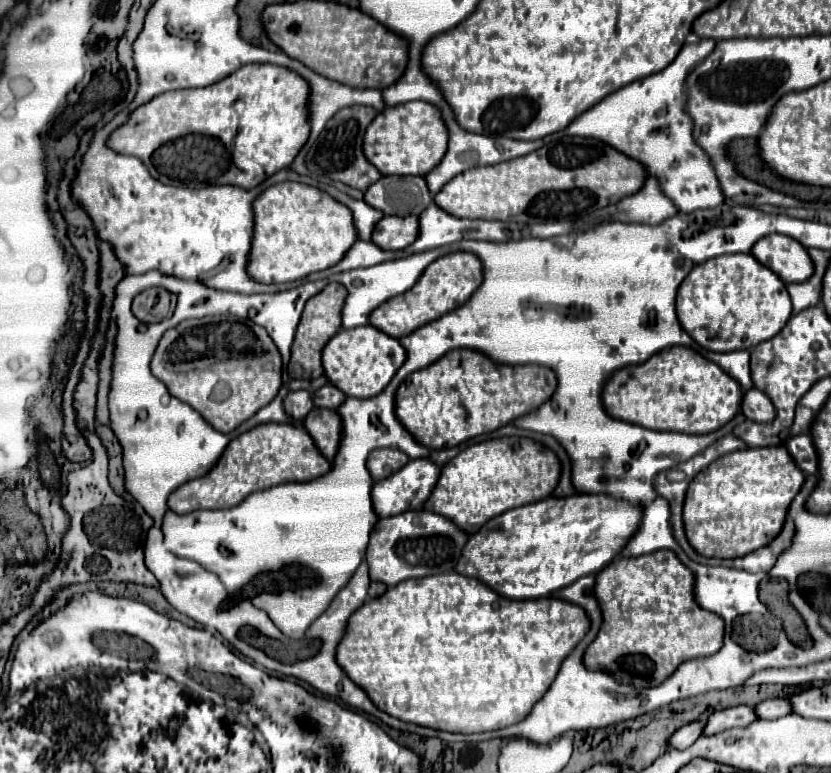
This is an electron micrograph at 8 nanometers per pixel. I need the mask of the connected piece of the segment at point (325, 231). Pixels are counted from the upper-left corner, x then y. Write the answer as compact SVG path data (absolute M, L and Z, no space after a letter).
M285 181L265 189L253 203L255 235L249 275L259 283L291 283L337 265L359 241L349 207L311 185Z

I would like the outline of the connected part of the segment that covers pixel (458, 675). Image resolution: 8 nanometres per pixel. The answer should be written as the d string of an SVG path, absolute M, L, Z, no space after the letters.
M445 573L445 575L431 575L425 579L407 579L405 583L399 583L397 587L387 589L385 595L377 599L369 599L361 609L357 609L347 625L345 637L341 639L337 647L337 663L347 671L347 675L367 691L371 701L385 713L407 721L417 723L431 729L451 731L451 733L479 733L479 731L493 731L501 727L509 727L513 723L519 723L529 715L533 705L545 695L553 679L557 677L557 669L561 667L563 659L577 647L577 643L587 635L591 627L589 615L577 607L575 603L555 599L555 597L543 597L543 599L507 599L497 595L491 587L487 587L483 581L465 577L461 573Z

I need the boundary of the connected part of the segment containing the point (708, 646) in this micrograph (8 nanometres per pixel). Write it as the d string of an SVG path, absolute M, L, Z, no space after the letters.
M671 549L615 559L615 563L605 567L605 571L599 571L595 581L595 597L603 611L603 625L597 639L585 651L585 665L593 671L597 669L613 675L619 683L631 687L657 687L687 659L709 657L723 645L725 621L697 605L695 575Z

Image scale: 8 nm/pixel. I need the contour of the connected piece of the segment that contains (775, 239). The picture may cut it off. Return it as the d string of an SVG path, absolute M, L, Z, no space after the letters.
M767 235L765 239L759 239L751 255L775 271L785 283L803 283L813 277L815 267L807 253L807 249L797 243L793 237L787 235Z

